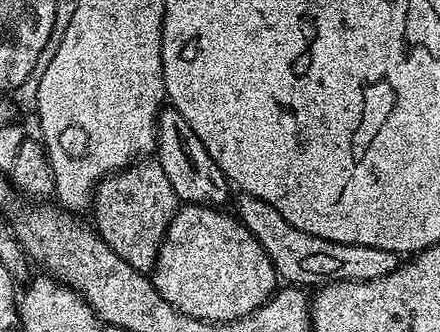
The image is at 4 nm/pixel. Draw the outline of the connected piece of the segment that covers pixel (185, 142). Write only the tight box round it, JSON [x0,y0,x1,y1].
[154,108,230,207]

